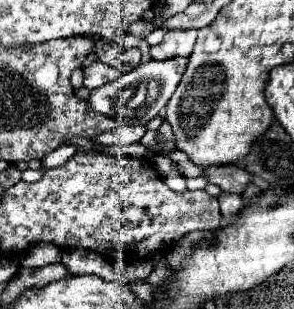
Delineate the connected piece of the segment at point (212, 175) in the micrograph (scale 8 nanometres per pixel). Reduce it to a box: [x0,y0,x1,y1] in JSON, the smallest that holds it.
[205,164,251,194]

